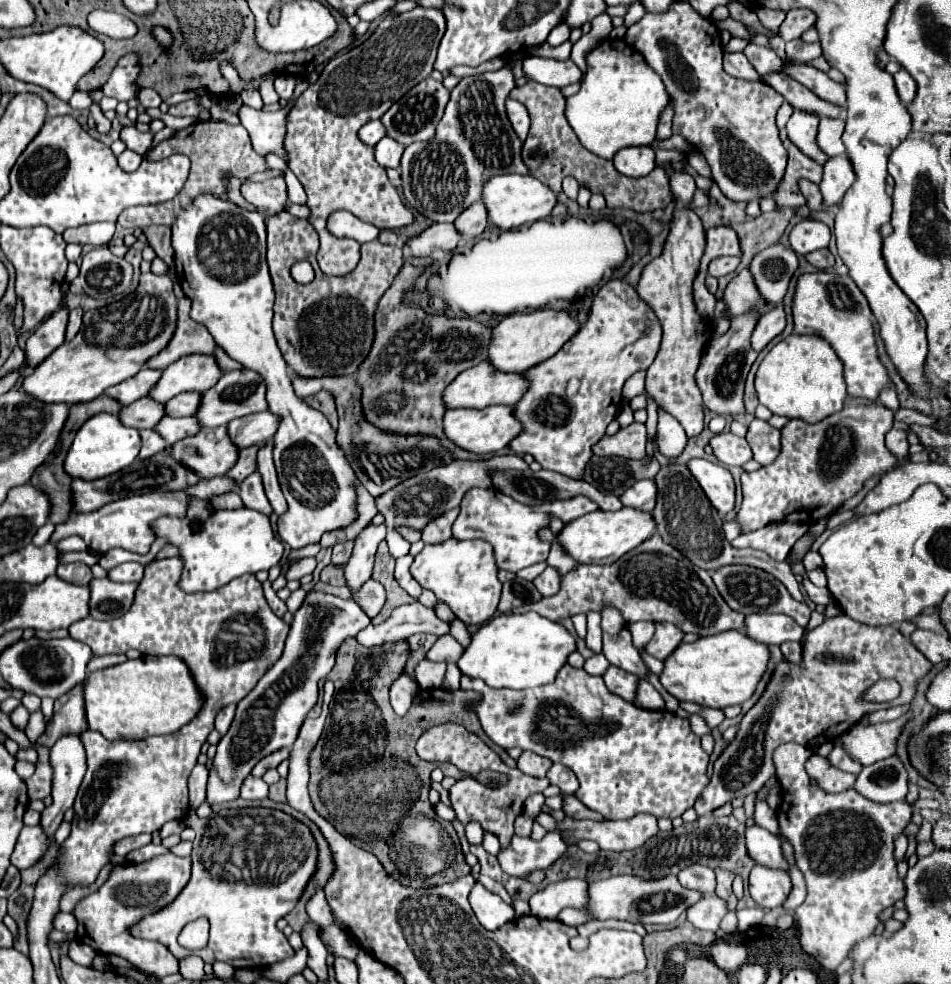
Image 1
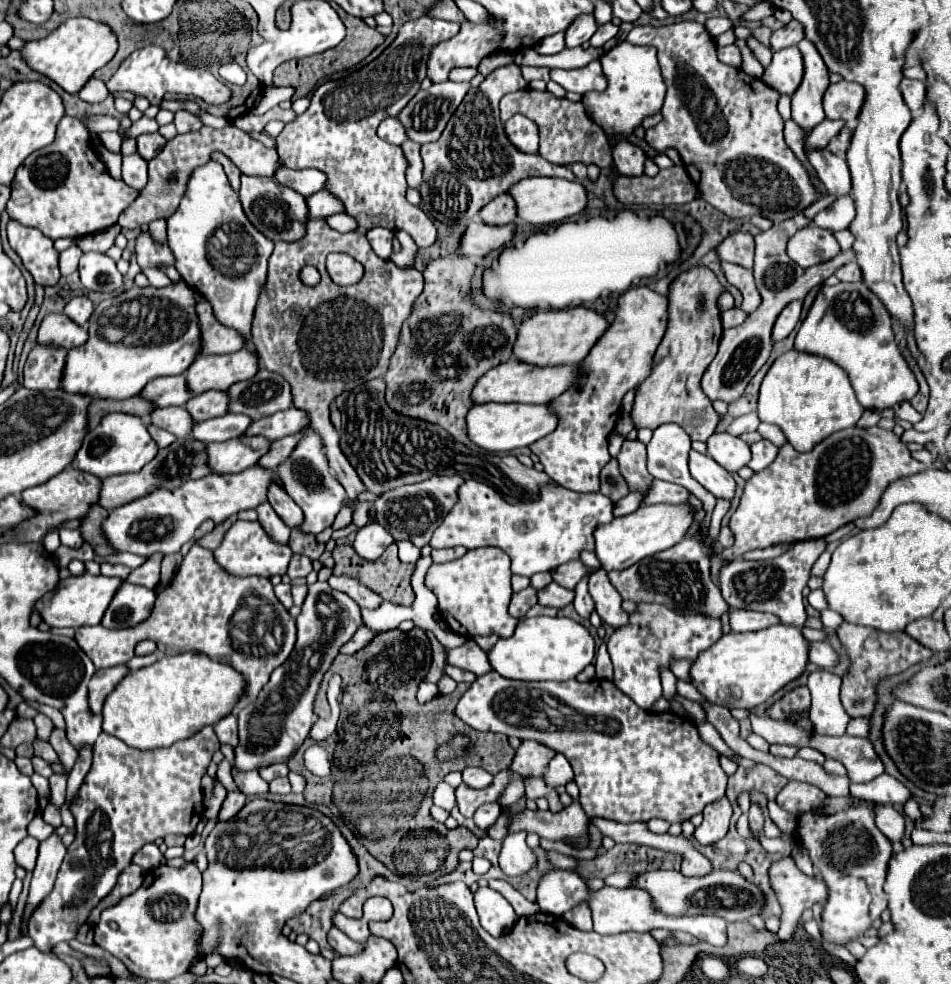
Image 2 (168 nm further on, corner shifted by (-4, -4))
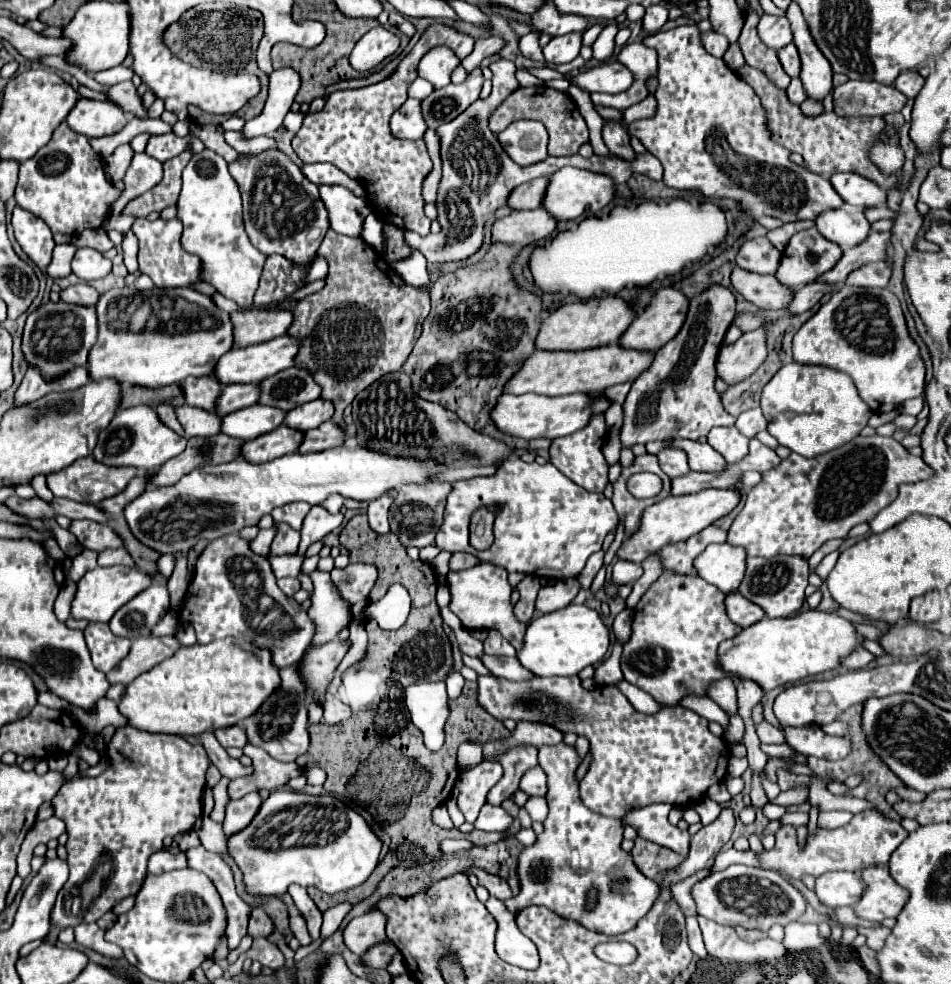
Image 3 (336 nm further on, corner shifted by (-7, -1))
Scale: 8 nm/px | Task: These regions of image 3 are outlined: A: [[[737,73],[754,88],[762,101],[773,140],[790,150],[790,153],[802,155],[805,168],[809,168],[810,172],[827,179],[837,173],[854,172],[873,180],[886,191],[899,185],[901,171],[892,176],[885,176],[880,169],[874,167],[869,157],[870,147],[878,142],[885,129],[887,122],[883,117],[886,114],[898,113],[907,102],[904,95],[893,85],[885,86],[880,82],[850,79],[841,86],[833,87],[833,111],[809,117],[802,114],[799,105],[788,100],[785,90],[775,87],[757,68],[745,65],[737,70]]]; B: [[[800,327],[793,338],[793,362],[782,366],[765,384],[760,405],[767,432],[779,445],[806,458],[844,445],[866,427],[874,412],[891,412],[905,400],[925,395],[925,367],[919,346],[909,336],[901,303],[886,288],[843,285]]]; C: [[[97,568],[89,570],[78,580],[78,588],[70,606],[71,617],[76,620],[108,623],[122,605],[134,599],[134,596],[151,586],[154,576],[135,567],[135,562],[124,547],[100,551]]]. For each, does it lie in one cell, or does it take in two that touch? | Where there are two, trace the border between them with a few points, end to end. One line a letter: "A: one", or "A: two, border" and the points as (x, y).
A: two, border (832, 111), (839, 115), (847, 116), (868, 115), (882, 117)
B: two, border (793, 361), (827, 365), (839, 369), (852, 380), (857, 394), (872, 412)
C: two, border (98, 566), (126, 565), (134, 567)

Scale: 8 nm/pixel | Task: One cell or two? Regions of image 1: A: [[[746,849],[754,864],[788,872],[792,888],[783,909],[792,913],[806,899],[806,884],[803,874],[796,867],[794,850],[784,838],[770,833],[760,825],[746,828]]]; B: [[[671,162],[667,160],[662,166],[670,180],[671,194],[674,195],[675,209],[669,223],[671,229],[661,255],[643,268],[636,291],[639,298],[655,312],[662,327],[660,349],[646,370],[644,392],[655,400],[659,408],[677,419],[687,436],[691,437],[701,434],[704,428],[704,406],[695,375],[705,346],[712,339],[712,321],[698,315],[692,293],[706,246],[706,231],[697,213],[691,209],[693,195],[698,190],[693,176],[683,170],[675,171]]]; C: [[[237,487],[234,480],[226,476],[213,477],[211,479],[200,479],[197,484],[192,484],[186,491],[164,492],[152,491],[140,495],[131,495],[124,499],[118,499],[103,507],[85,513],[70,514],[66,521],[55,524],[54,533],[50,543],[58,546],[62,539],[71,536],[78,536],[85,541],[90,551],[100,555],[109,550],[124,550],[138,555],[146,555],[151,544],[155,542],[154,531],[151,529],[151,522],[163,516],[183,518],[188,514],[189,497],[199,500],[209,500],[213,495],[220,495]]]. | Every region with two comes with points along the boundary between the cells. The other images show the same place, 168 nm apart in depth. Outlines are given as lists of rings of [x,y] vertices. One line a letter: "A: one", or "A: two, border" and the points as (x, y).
A: two, border (782, 838), (782, 848), (789, 863), (789, 872)
B: one
C: one

